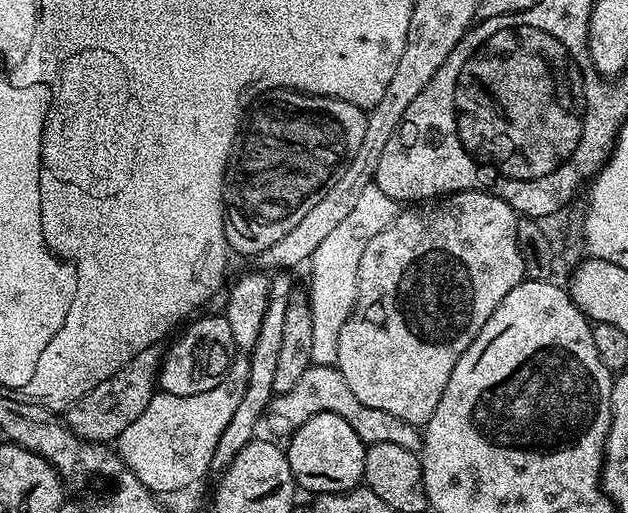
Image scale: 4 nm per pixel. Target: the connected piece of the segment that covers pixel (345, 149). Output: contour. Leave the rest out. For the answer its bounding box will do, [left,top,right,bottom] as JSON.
[224,91,367,256]

